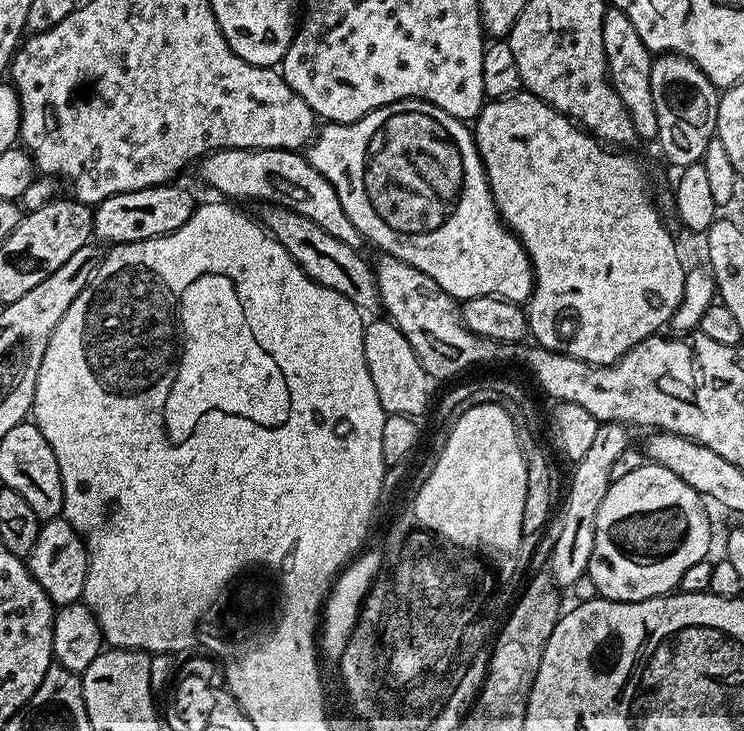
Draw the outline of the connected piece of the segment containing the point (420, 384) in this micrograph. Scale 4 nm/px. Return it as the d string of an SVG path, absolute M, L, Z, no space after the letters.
M381 318L364 325L364 349L366 350L366 366L370 370L370 378L374 378L374 390L378 390L378 402L382 402L385 413L389 416L410 416L420 418L424 412L424 368L418 362L410 342L397 330L396 325L387 318Z

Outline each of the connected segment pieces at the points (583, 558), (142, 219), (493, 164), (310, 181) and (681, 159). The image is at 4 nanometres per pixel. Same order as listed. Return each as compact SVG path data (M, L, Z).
M601 423L590 450L575 461L572 481L568 484L568 497L564 500L564 517L560 520L560 529L556 532L556 541L552 544L552 553L548 556L548 568L553 581L561 589L568 590L578 578L588 571L590 554L594 554L594 530L598 518L598 506L602 506L602 498L606 498L608 485L612 483L610 469L614 461L622 455L622 450L630 447L629 429L622 424Z
M169 182L155 184L153 188L130 190L114 194L101 204L95 205L92 213L92 231L95 239L105 245L115 246L158 238L178 230L178 226L185 224L198 207L198 200L178 185L179 183Z
M527 90L515 92L512 96L492 98L485 103L483 110L476 115L474 121L476 148L484 163L484 173L488 175L488 188L496 203L496 209L504 220L504 225L520 239L526 254L532 260L534 283L530 297L530 332L535 343L542 348L566 354L570 358L578 358L587 364L615 364L638 342L647 336L657 335L660 328L669 323L678 310L678 302L682 302L682 286L686 265L680 261L680 252L676 249L676 240L668 233L656 204L648 200L652 192L648 189L648 176L636 165L636 160L624 150L613 150L605 146L585 132L579 124L568 119L556 108L551 108L545 100L540 100Z
M223 148L203 157L199 161L199 168L201 178L214 191L221 192L224 195L221 197L227 198L229 201L256 200L255 202L266 204L280 204L283 208L289 208L310 218L310 222L318 222L318 226L322 226L322 230L326 230L326 234L334 234L334 238L346 242L346 246L359 249L365 247L364 237L354 226L354 222L350 222L350 218L346 218L346 210L342 210L342 202L338 202L338 194L334 194L334 186L330 186L330 182L326 182L326 178L322 178L322 174L318 174L318 170L314 170L307 155L301 154L299 151L291 148Z
M672 53L657 55L651 64L650 90L658 119L657 145L675 169L686 168L704 159L706 146L714 138L720 90L698 70L692 60Z

